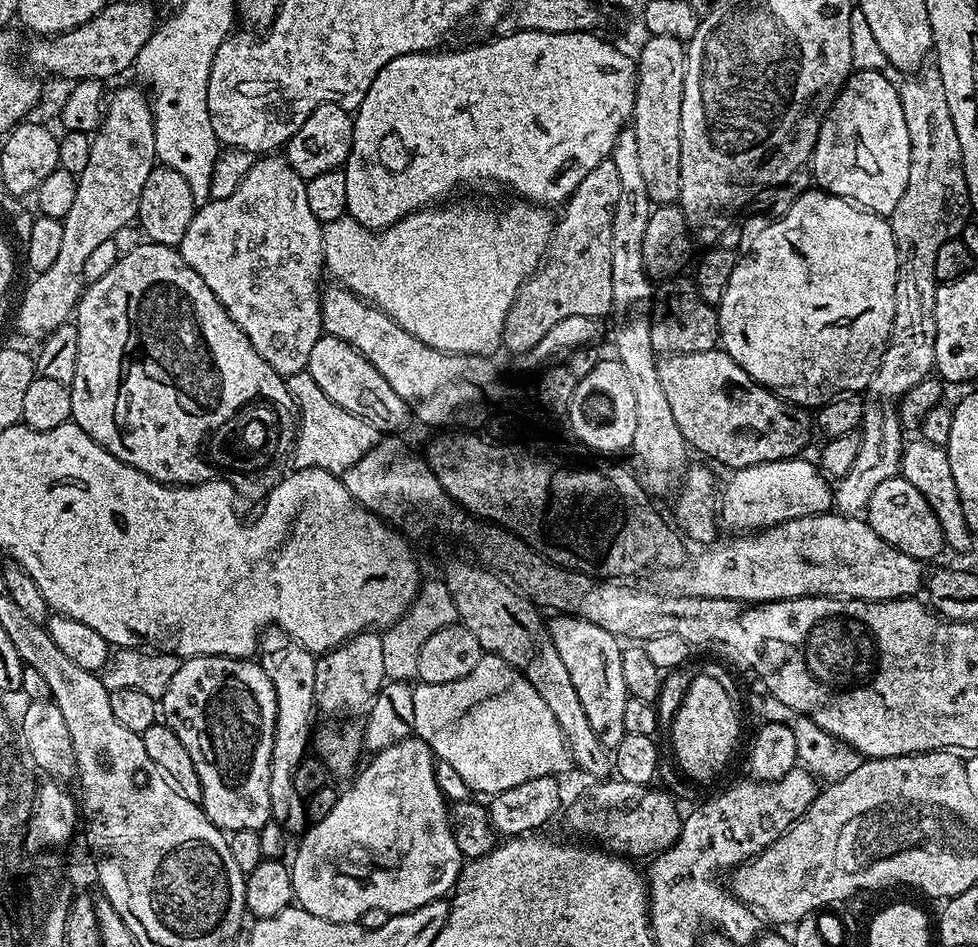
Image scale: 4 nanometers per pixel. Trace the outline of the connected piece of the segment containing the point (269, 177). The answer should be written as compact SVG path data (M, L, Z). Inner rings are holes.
M261 155L228 198L201 203L186 227L178 251L190 267L198 270L198 278L214 290L217 302L240 327L242 334L250 338L250 346L270 362L279 376L287 378L307 369L310 349L322 335L320 275L326 272L324 230L310 211L305 180L289 166L283 155Z

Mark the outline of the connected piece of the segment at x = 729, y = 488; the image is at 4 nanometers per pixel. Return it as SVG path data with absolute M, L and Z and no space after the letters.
M805 458L779 460L778 462L762 462L754 466L735 469L724 488L724 493L718 496L718 520L728 528L748 528L744 530L763 530L775 528L777 524L785 524L787 520L816 516L820 512L829 511L834 504L834 488L827 476L820 471L815 463Z

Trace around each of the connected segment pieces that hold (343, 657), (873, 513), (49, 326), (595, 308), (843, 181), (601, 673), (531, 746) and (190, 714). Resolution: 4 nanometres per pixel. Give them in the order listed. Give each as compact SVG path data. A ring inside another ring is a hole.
M365 630L339 644L317 659L315 671L315 707L332 716L335 712L367 709L386 682L382 664L382 636L379 631Z
M896 475L892 479L886 479L871 494L870 502L866 509L868 524L883 541L889 542L890 546L909 554L918 561L926 558L934 558L945 551L944 527L938 522L937 515L926 498L919 493L910 482Z
M143 87L120 88L108 100L108 108L103 109L102 119L99 128L92 136L90 146L90 158L86 161L86 170L76 182L76 193L74 202L70 202L70 210L62 217L64 229L62 230L62 247L59 250L58 258L50 265L50 270L37 272L31 278L28 289L24 292L24 301L20 304L20 317L15 317L14 324L17 324L28 336L43 338L49 332L53 332L58 326L69 323L70 317L75 313L76 306L82 295L82 277L86 258L98 245L107 240L113 239L128 223L137 219L139 210L139 198L142 193L142 186L149 177L152 168L158 164L156 158L156 147L154 146L154 122L152 121L152 105L150 96Z
M612 159L598 162L582 182L568 197L563 205L564 213L558 216L554 224L555 236L552 247L548 249L547 257L542 267L516 292L516 302L510 306L504 323L503 347L512 352L523 354L534 350L534 346L550 329L562 322L562 318L574 318L574 314L604 318L611 313L614 289L610 286L610 226L614 206L618 206L618 170Z
M874 70L853 71L844 81L844 87L836 93L831 108L820 122L820 133L810 161L810 176L819 191L829 192L832 196L841 196L844 200L851 200L853 204L863 208L866 212L876 212L880 216L888 218L891 217L894 206L898 206L902 194L906 194L906 182L910 182L910 134L906 130L906 114L902 114L899 87L895 83L892 85L886 77L884 72L875 72Z
M556 614L551 618L553 620L547 621L548 633L566 670L570 670L570 682L574 682L574 690L578 690L590 730L594 730L604 748L614 750L624 737L622 709L629 698L626 682L622 682L621 641L610 634L610 630L602 630L602 626L594 626L594 622L581 620L579 616Z
M485 654L478 666L474 666L470 674L466 674L466 678L441 684L417 683L412 693L413 733L430 746L436 760L450 762L450 766L458 770L462 782L466 782L466 786L470 786L473 793L485 792L485 797L491 798L502 790L510 790L510 786L522 786L522 782L530 782L530 778L556 776L573 767L568 746L564 743L564 735L558 722L554 722L554 714L550 714L550 706L542 702L538 690L530 686L522 673L509 666L502 658Z
M190 656L183 661L181 668L174 678L170 679L170 684L162 699L162 720L167 724L174 734L178 734L178 742L186 746L186 754L190 754L190 762L194 762L194 770L198 770L198 782L202 786L202 798L199 805L203 808L206 818L214 826L218 826L221 832L231 834L250 830L259 832L262 826L266 826L272 819L270 810L270 762L271 762L271 744L274 742L276 702L275 691L271 686L270 679L267 678L263 666L255 659L241 658L238 656Z

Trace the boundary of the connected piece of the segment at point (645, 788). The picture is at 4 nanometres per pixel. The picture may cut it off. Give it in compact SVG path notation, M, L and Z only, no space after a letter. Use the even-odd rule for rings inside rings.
M604 778L588 788L563 813L572 832L585 836L585 841L625 858L648 856L668 851L680 837L682 812L656 786L635 784L619 778Z

